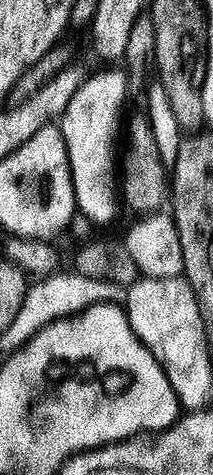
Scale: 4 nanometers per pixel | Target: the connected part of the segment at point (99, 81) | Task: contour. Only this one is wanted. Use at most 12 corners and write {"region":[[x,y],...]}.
{"region":[[125,70],[87,74],[60,120],[77,214],[120,210]]}

